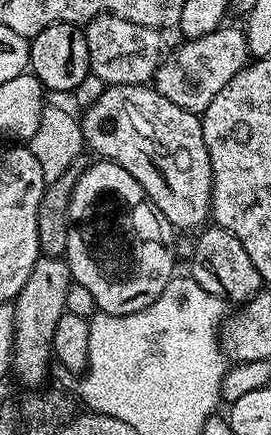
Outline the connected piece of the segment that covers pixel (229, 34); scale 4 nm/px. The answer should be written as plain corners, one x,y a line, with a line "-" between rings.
228,26
206,33
206,37
184,39
181,47
169,59
167,56
157,69
154,76
157,93
182,109
203,113
250,59
243,30
239,26

